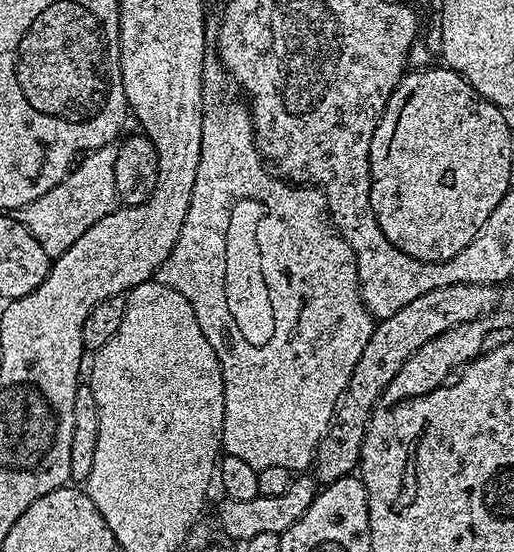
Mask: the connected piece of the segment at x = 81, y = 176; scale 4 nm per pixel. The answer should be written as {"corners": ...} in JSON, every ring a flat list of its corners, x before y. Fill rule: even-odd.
{"corners":[[108,144,102,149,93,150,81,158,82,165,75,164,65,179,56,183,52,191,40,195,23,209,17,210,16,216,32,235,36,235,36,243,44,247,51,259,54,258,54,237,46,237,46,233,54,233,54,229,83,229,88,231,92,223,103,221,116,207,118,192,114,186,114,155,116,149]]}

